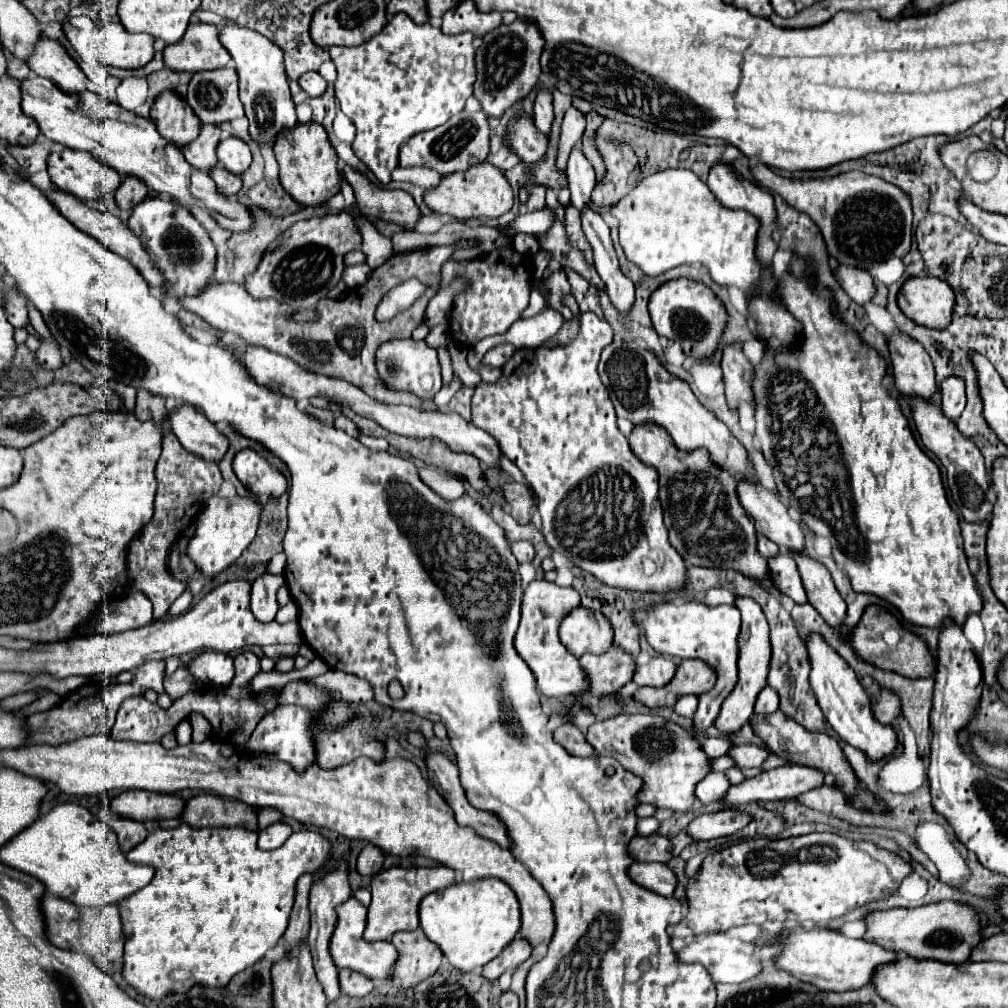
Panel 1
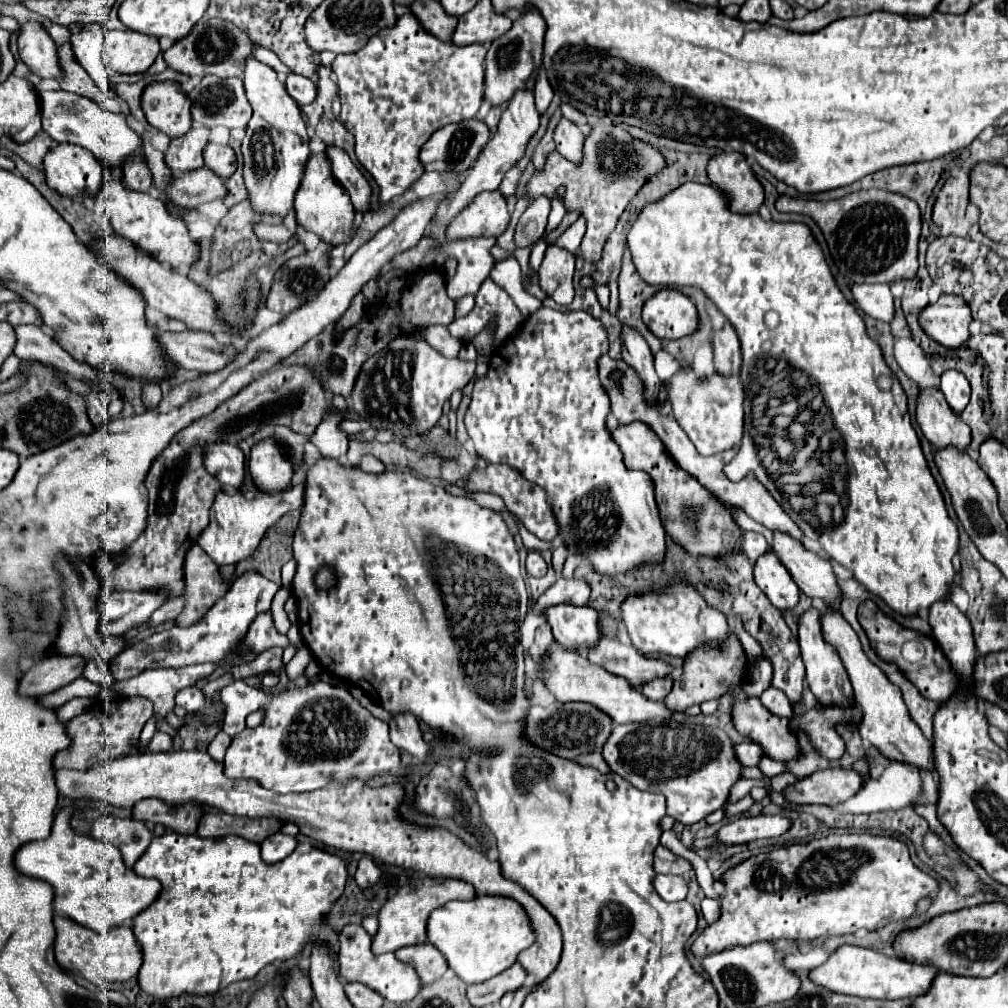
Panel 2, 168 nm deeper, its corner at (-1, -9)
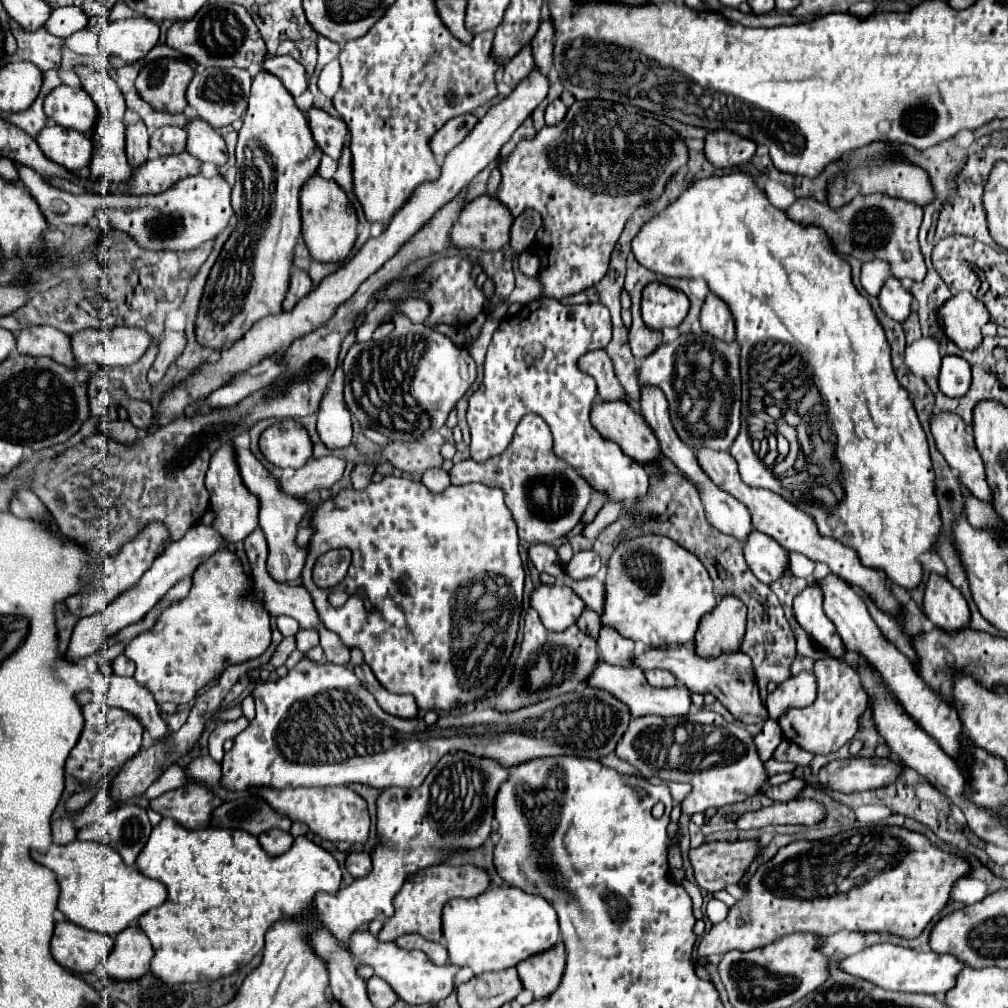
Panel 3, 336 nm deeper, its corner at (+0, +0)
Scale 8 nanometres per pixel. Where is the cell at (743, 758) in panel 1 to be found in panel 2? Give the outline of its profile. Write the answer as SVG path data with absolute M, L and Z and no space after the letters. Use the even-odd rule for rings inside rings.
M762 757L762 761L760 761L758 767L762 769L762 773L764 773L766 777L774 777L774 775L784 773L788 765L786 765L786 761L774 761L774 759L770 759L770 757Z

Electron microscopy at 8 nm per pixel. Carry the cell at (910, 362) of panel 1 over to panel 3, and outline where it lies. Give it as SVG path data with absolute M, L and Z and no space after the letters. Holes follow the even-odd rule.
M937 412L933 414L933 420L931 422L931 434L935 438L935 446L939 448L939 452L945 456L945 460L949 462L949 466L953 470L959 472L959 480L961 484L971 490L979 500L989 500L991 498L991 490L985 482L985 472L983 472L983 460L975 448L975 442L973 442L973 432L967 428L967 424L963 422L961 416L953 414L953 412Z

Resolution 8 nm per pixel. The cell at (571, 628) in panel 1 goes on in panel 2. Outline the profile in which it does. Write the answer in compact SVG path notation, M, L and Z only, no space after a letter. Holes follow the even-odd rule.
M552 605L542 611L552 627L554 639L566 649L590 649L602 637L598 629L598 615L592 607Z

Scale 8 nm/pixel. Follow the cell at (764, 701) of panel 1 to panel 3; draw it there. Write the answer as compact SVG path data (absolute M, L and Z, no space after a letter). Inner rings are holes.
M801 672L799 676L791 676L789 680L781 682L769 696L767 696L767 710L771 720L779 720L781 714L789 708L805 708L815 700L817 684L815 676L809 672Z

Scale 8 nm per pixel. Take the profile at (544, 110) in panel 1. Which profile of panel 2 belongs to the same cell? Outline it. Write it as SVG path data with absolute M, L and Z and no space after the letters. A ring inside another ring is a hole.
M544 67L538 69L538 79L536 79L536 85L534 85L534 97L536 97L536 109L540 113L544 113L548 109L548 105L550 105L550 101L554 97L554 91L552 91L552 87L548 83Z

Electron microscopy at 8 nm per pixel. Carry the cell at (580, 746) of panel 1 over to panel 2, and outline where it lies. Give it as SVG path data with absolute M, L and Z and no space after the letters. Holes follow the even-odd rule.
M588 753L586 757L582 757L582 759L578 759L578 761L580 761L580 765L594 767L594 769L598 769L600 773L610 773L610 767L606 765L606 761L604 761L604 757L602 757L600 753Z

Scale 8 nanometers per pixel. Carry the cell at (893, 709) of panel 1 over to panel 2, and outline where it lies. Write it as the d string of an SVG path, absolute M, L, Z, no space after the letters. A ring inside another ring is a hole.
M822 613L822 629L824 637L830 645L836 647L840 653L844 667L850 675L852 687L854 687L854 701L862 709L862 725L860 725L860 737L874 745L886 759L890 761L902 761L908 765L914 765L918 769L930 769L934 771L932 763L932 741L928 741L920 727L910 719L910 713L902 701L900 689L888 681L888 677L882 673L880 667L876 667L862 651L858 635L854 629L846 623L842 613Z

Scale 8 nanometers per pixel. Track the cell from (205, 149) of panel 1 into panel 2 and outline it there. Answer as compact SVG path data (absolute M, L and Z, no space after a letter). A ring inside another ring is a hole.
M194 125L186 135L170 139L168 151L164 153L164 163L172 171L190 171L204 167L202 145L206 145L210 131L202 125Z

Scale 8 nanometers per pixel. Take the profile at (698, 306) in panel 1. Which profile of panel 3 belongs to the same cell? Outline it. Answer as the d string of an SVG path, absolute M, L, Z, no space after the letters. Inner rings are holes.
M653 282L645 286L643 300L641 300L641 316L643 322L651 330L675 328L687 316L689 298L667 284Z

